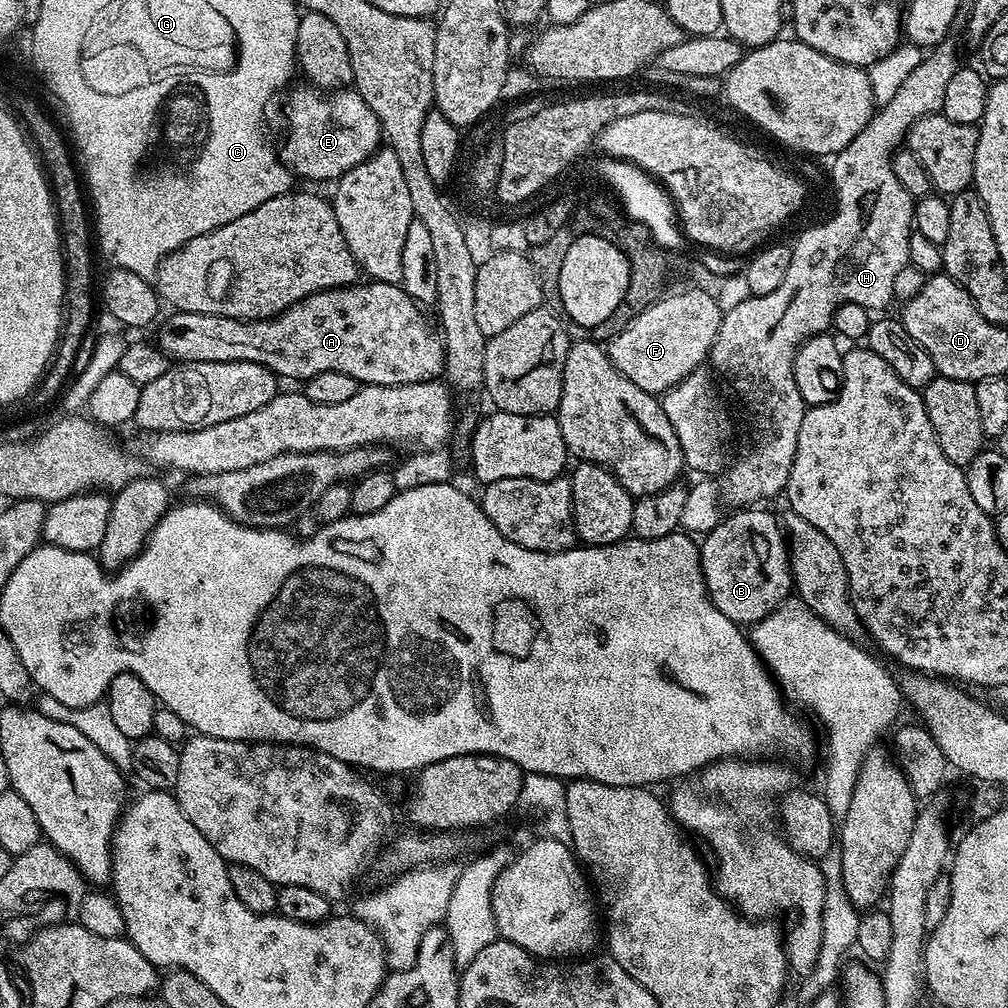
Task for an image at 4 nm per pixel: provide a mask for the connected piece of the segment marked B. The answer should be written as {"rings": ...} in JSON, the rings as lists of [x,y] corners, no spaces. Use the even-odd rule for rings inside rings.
{"rings":[[[748,506],[743,510],[733,511],[736,512],[733,516],[725,515],[720,523],[713,526],[699,541],[702,574],[708,596],[714,606],[718,606],[722,614],[726,614],[726,618],[741,626],[751,626],[766,618],[789,599],[794,588],[792,570],[788,566],[790,545],[786,533],[781,521],[775,520],[770,513],[763,512],[762,509],[760,506]]]}

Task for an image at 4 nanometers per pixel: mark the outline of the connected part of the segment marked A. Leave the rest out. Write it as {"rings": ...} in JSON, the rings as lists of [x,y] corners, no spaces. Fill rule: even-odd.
{"rings":[[[377,280],[357,282],[347,288],[315,292],[268,320],[239,320],[218,314],[173,311],[172,317],[160,328],[158,347],[176,362],[254,362],[258,366],[266,366],[277,377],[284,379],[285,376],[297,382],[326,370],[338,370],[338,374],[350,374],[361,385],[413,384],[435,380],[444,370],[441,333],[433,325],[432,329],[420,312],[423,312],[421,305],[412,300],[400,284],[383,284]]]}

